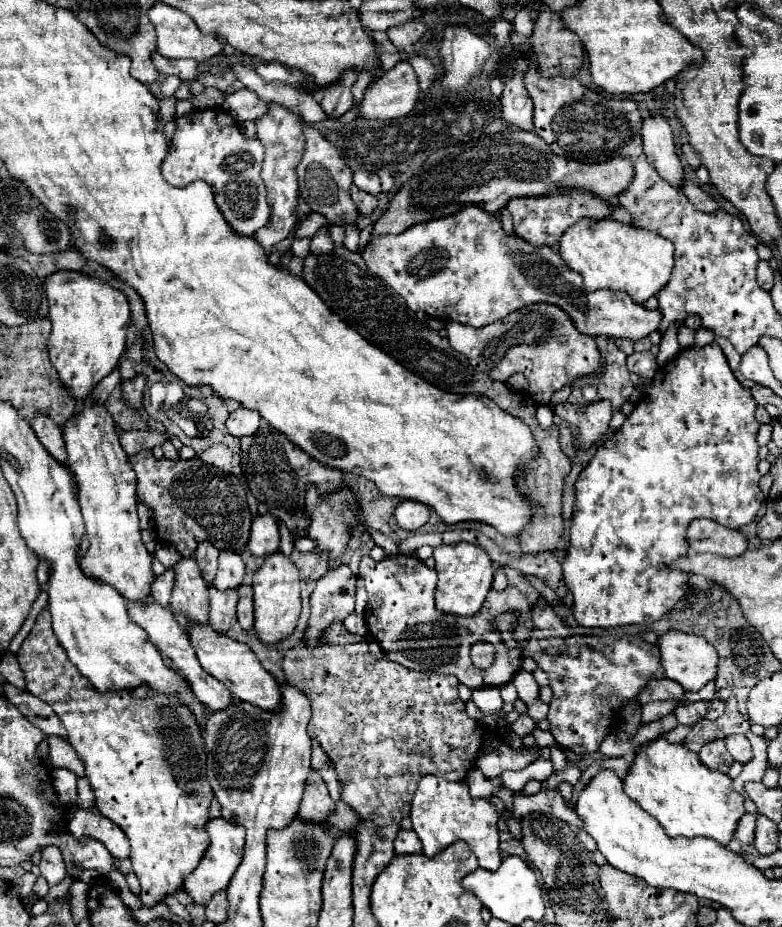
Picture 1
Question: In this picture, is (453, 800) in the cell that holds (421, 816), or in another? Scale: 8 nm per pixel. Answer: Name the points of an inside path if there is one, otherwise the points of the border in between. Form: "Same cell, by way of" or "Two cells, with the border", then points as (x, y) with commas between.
Same cell, by way of (438, 813)

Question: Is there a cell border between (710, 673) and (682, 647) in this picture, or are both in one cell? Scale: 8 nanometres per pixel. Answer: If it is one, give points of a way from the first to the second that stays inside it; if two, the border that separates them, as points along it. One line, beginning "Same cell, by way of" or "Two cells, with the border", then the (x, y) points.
Same cell, by way of (694, 667)

